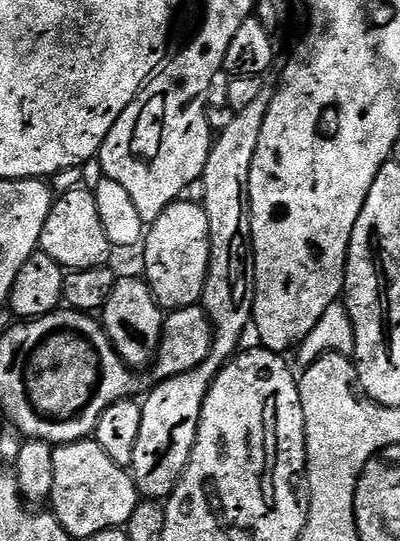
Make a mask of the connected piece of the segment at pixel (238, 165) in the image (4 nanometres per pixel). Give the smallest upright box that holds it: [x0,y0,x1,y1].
[131,87,274,499]

